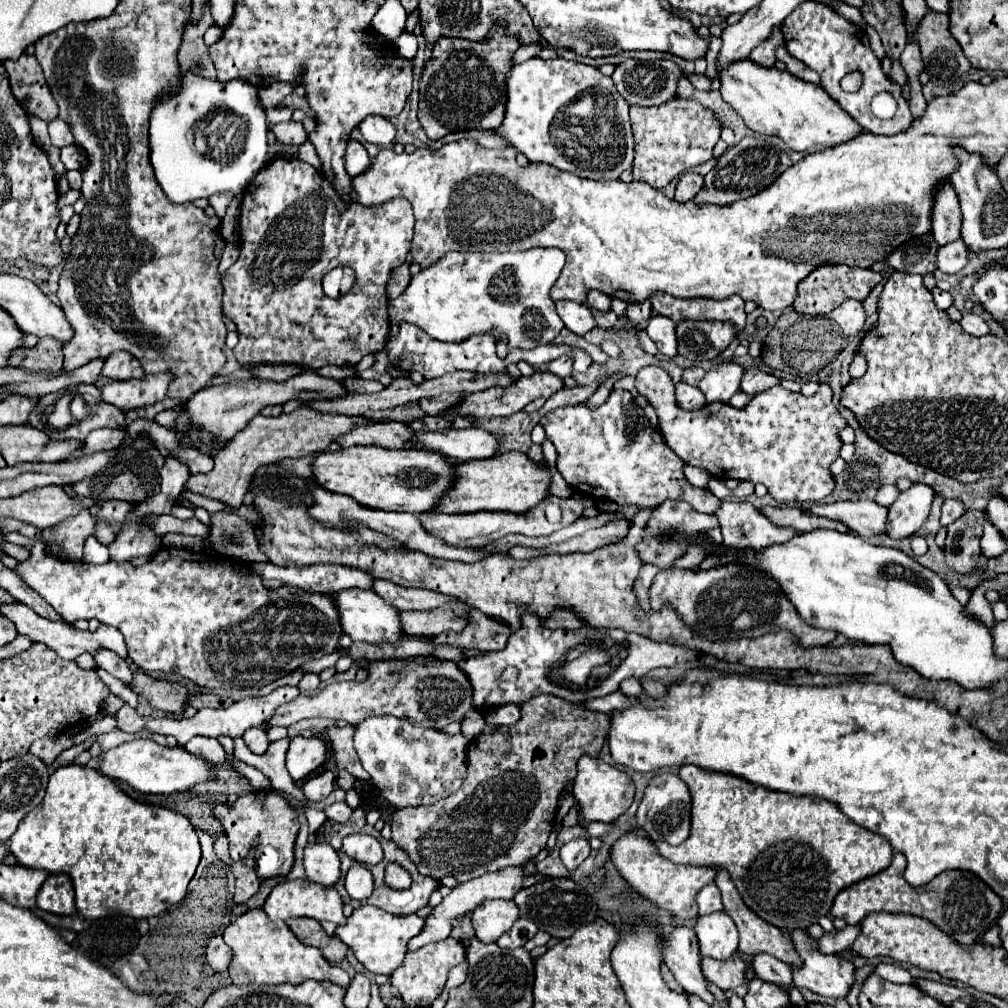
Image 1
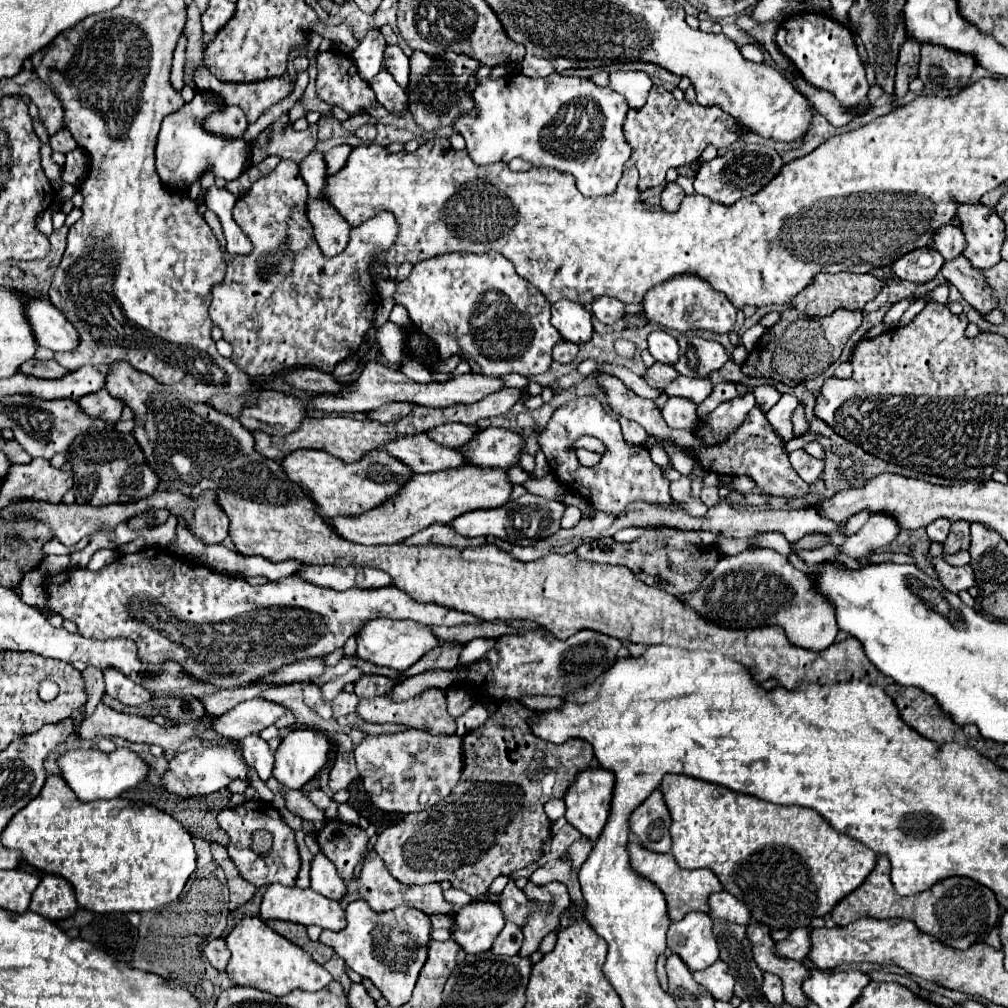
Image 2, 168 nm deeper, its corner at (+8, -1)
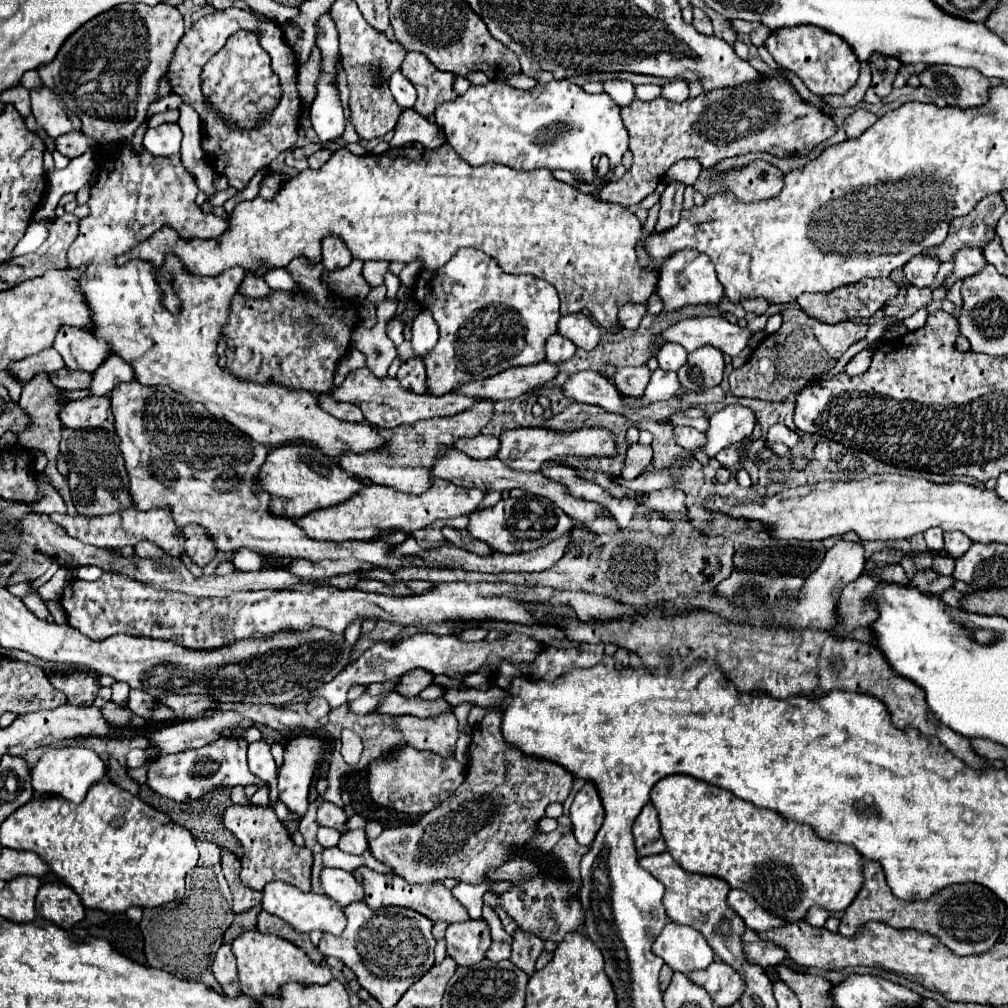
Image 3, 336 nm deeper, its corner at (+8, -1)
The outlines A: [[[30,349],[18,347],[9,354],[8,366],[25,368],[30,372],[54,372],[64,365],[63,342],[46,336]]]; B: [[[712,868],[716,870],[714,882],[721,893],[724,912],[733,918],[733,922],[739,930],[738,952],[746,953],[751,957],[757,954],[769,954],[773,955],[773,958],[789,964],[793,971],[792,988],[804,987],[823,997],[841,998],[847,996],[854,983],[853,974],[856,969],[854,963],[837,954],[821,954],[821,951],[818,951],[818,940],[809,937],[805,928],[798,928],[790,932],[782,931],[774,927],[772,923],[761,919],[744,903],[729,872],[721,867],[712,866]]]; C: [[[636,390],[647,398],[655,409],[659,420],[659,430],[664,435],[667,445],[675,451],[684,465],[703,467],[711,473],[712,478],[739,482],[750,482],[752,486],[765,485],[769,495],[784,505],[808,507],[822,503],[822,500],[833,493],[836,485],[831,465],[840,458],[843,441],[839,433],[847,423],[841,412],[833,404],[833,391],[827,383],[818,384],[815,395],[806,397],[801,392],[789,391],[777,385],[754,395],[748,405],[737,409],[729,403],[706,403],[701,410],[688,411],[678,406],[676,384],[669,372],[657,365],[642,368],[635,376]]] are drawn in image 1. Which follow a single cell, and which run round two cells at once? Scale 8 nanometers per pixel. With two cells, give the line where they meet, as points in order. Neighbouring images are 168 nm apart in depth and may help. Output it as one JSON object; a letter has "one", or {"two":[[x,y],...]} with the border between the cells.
{"A":"one","B":{"two":[[790,932],[791,942],[801,961],[798,965],[791,966]]},"C":"one"}

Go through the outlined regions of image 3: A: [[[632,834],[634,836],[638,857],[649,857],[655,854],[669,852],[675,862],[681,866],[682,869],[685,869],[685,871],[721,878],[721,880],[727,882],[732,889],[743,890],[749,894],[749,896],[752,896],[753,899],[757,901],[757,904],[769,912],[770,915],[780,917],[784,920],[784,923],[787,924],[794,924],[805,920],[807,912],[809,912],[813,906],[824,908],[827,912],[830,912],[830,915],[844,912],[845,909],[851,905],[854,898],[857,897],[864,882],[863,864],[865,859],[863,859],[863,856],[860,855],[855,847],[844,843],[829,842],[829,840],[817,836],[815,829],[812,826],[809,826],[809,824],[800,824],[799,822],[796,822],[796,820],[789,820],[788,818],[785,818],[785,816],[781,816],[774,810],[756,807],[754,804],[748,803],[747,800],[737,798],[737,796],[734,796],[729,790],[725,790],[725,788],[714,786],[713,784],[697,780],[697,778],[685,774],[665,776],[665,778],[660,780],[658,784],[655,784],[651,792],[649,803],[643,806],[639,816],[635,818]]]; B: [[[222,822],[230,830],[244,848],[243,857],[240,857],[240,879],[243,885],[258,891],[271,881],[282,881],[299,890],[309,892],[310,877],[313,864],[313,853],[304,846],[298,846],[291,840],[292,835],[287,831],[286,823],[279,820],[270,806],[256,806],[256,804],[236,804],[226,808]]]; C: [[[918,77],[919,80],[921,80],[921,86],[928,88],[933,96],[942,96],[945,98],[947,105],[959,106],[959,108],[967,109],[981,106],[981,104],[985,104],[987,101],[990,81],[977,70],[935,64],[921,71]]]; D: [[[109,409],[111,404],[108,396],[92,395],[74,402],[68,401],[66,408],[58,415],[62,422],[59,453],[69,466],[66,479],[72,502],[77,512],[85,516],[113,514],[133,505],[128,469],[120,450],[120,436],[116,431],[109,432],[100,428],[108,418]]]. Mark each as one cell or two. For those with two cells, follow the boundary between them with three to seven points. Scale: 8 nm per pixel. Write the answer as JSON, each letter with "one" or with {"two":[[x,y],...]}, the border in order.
{"A":{"two":[[650,800],[657,812],[660,833],[664,840],[666,851]]},"B":"one","C":"one","D":{"two":[[62,425],[74,429],[99,427]]}}

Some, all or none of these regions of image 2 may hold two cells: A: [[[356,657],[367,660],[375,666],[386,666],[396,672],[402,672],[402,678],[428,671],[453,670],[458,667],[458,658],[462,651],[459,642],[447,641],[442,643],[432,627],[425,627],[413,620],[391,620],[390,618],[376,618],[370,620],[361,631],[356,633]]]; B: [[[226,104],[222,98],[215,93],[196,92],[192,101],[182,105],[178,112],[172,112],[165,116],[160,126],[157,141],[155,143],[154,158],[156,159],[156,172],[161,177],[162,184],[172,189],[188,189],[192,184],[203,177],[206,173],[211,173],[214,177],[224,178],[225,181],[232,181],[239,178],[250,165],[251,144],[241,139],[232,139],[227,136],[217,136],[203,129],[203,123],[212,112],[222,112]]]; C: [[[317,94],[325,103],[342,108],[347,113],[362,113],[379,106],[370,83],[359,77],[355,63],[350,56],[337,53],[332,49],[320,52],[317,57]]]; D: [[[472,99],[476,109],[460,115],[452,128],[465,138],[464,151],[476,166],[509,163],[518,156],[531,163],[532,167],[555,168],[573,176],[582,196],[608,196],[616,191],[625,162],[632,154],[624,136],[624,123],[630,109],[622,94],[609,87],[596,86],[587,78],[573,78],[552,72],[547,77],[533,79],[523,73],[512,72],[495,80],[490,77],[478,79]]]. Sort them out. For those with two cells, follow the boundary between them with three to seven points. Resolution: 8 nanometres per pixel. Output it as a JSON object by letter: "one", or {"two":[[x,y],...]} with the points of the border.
{"A":{"two":[[442,643],[425,653],[402,672]]},"B":"one","C":"one","D":"one"}

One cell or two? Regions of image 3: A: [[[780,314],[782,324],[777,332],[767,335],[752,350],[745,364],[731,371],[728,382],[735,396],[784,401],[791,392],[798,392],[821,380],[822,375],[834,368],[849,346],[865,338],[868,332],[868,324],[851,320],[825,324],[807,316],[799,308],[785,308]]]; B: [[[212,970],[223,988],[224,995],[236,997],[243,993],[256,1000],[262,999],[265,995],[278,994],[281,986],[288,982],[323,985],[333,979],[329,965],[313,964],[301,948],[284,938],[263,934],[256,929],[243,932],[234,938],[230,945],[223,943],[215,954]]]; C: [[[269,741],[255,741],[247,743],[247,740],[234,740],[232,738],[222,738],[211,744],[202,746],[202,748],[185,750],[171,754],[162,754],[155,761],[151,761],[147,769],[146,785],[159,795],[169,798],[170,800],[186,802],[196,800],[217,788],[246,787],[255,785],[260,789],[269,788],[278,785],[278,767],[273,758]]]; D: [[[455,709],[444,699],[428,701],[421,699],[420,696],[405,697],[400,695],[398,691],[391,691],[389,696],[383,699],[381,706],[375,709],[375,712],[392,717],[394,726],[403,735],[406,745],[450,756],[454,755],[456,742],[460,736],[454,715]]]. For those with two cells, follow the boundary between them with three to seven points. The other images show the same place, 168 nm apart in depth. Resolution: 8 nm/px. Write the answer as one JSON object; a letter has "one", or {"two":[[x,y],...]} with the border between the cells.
{"A":"one","B":{"two":[[230,944],[235,959],[237,982],[242,992]]},"C":{"two":[[248,743],[245,755],[247,767],[269,786]]},"D":{"two":[[453,713],[444,712],[439,715],[428,716],[402,713],[395,714],[392,717]]}}

